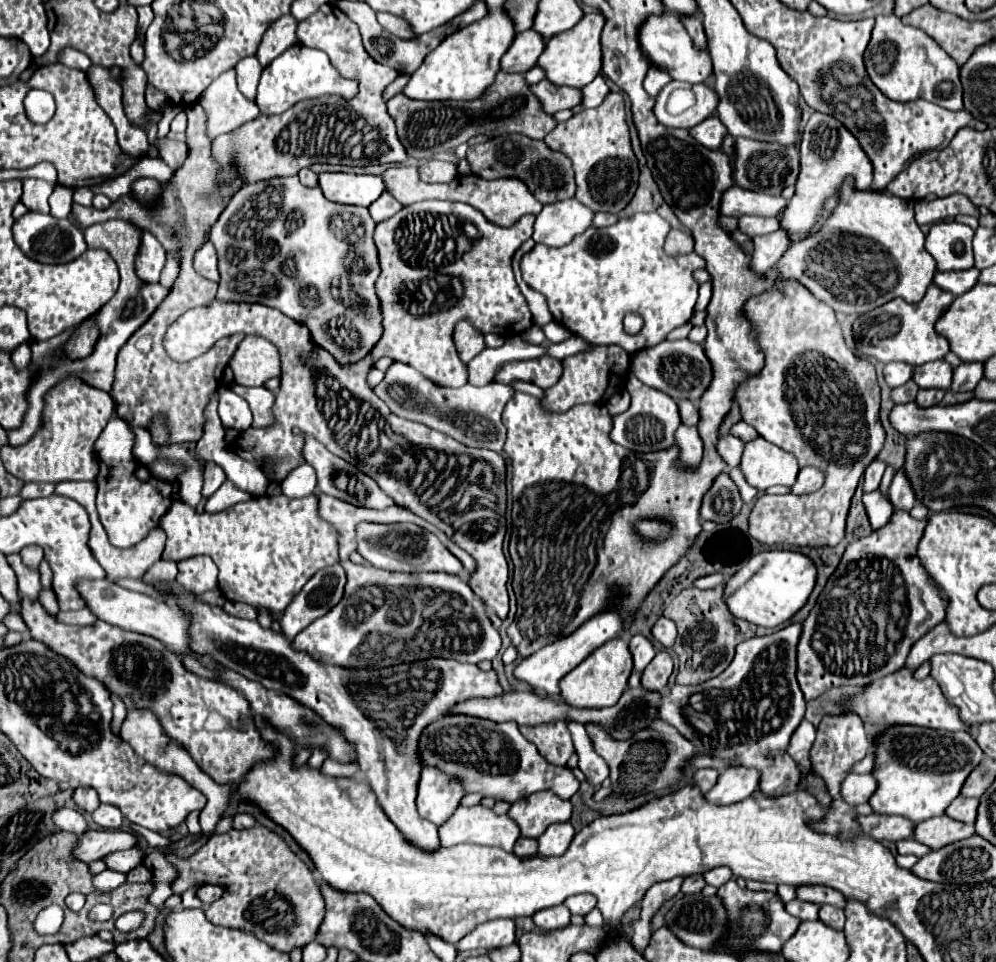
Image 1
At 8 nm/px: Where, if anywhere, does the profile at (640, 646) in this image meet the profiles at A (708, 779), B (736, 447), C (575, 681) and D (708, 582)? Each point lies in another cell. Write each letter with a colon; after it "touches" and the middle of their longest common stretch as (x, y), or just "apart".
A: apart
B: apart
C: touches (630, 653)
D: apart

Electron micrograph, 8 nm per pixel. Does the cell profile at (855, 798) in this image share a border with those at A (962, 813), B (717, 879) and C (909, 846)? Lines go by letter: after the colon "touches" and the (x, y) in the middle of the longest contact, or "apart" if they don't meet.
A: apart
B: apart
C: apart

